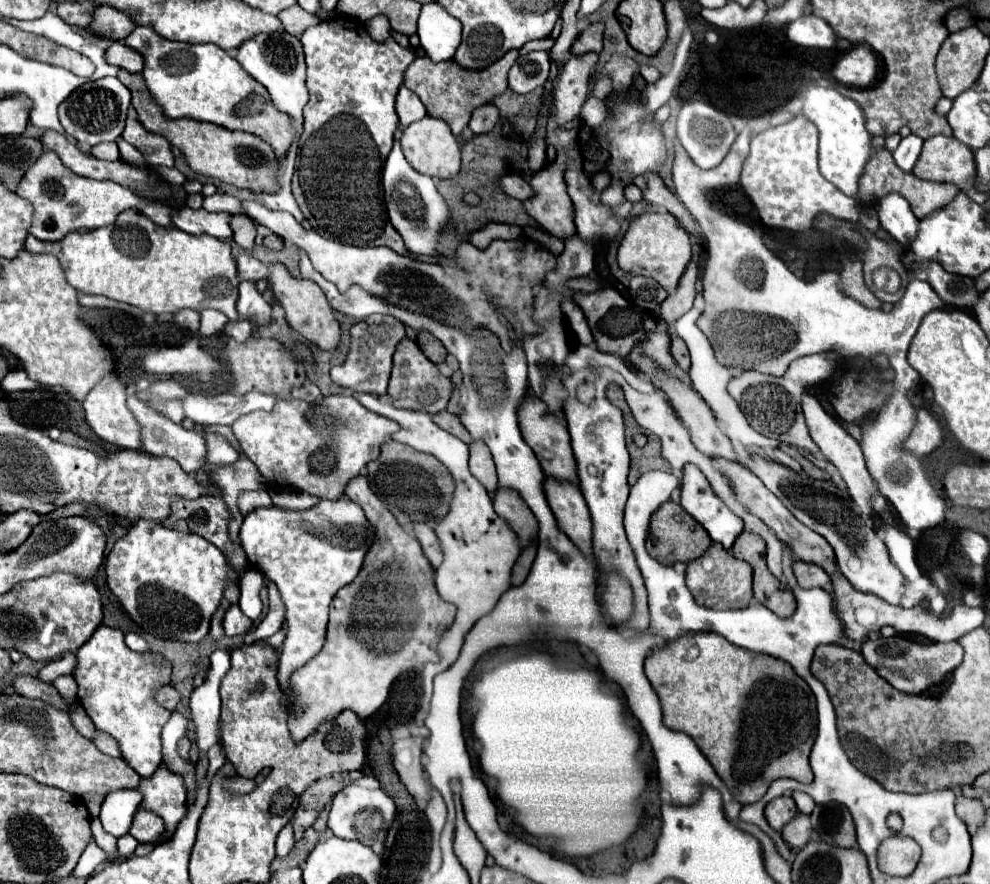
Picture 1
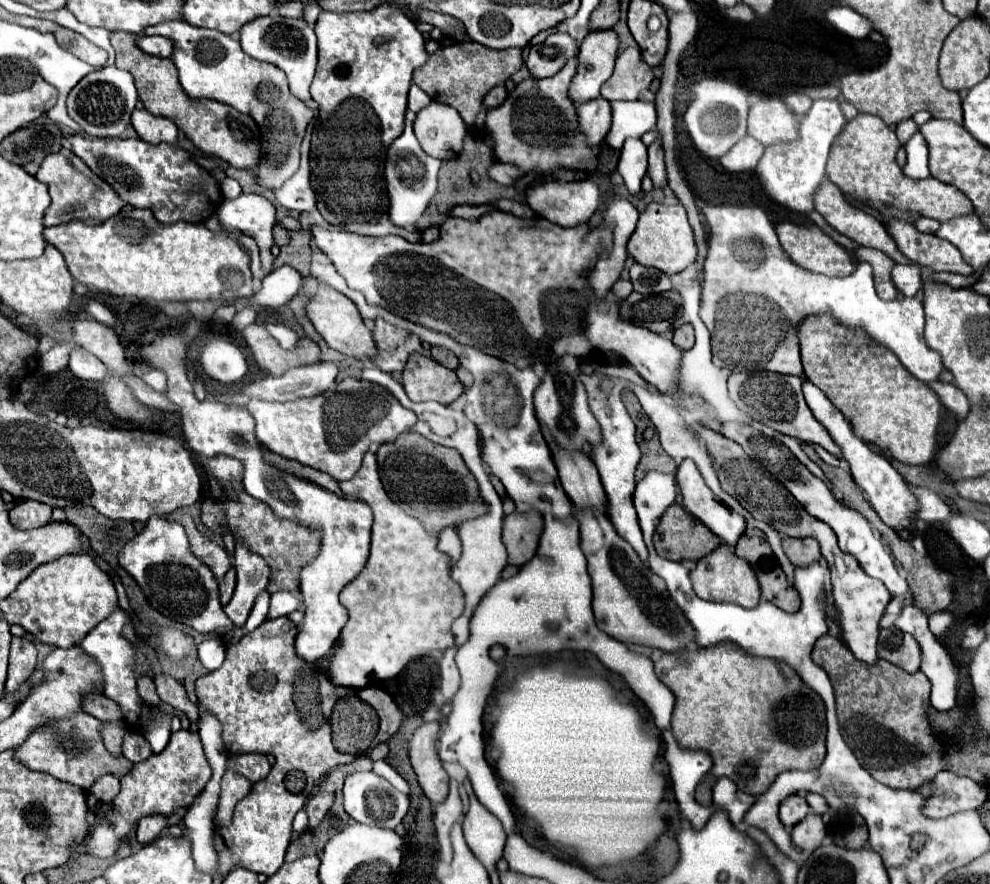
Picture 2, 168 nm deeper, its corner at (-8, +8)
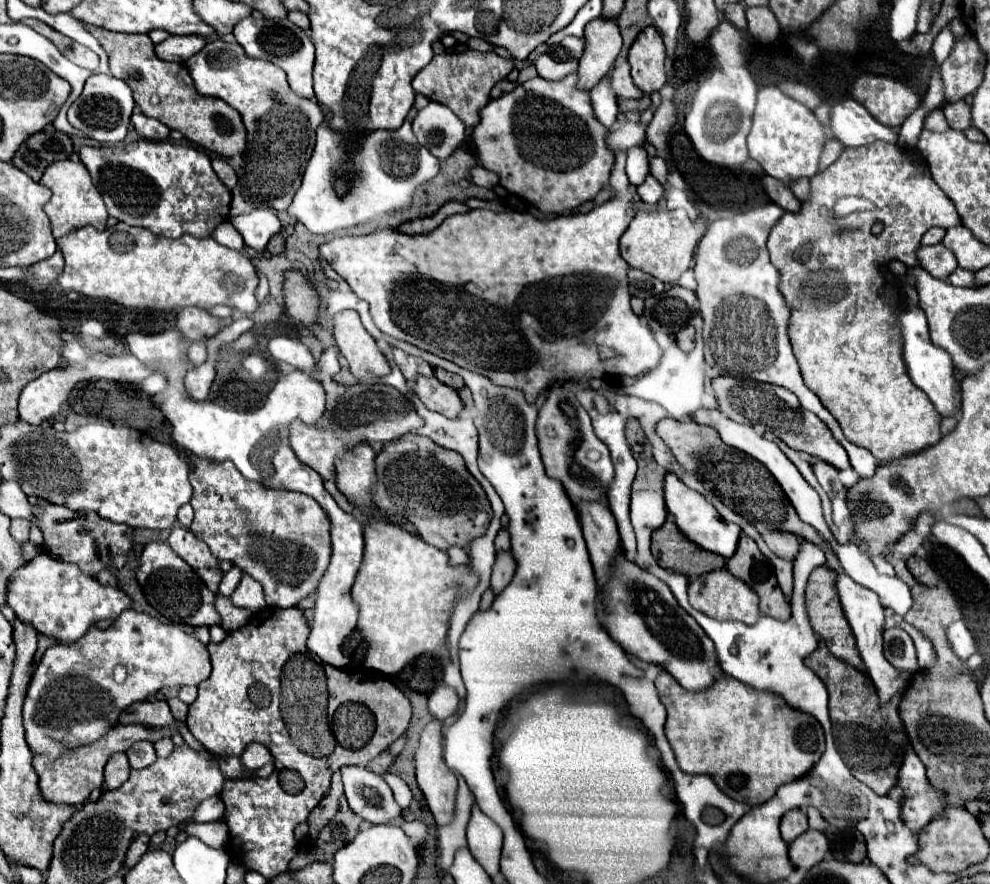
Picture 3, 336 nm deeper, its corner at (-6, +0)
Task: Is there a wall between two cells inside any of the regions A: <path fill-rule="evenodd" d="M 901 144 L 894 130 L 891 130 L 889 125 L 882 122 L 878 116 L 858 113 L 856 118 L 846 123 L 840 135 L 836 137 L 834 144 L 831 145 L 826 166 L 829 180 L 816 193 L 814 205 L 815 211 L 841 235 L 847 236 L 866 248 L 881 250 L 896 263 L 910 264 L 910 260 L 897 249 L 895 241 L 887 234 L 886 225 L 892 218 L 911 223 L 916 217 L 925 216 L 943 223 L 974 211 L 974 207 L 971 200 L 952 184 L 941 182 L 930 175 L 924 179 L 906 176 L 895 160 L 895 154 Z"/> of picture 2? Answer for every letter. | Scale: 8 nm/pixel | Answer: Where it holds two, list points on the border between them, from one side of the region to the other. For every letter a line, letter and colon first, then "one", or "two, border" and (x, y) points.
A: two, border (829, 180), (839, 188), (852, 205), (872, 215), (885, 225)

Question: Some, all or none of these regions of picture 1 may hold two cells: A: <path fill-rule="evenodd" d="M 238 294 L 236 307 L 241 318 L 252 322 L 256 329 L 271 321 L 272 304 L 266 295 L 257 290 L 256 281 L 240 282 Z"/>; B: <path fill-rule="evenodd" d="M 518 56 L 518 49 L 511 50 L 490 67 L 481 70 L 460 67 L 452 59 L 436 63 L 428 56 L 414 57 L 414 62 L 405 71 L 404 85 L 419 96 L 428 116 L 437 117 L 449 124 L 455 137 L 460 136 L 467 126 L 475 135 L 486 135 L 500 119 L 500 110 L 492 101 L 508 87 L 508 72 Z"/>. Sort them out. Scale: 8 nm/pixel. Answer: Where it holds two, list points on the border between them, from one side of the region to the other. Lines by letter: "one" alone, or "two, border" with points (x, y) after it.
A: one
B: two, border (491, 103), (477, 107), (471, 113), (468, 125)

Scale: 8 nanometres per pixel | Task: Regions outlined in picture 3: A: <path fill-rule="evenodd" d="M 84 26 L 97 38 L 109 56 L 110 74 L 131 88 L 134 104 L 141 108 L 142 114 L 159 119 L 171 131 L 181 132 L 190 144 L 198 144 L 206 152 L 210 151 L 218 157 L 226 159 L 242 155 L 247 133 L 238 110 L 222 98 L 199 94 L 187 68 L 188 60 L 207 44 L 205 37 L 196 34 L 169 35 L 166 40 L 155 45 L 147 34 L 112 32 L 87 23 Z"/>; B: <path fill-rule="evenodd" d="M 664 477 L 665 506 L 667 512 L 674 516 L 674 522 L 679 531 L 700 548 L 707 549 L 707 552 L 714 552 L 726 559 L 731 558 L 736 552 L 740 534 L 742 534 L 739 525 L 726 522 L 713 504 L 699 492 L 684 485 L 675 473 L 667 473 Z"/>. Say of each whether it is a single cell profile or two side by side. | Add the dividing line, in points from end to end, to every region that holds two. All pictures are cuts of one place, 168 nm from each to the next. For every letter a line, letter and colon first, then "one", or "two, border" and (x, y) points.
A: two, border (156, 45), (154, 51), (159, 57), (169, 61), (186, 63)
B: one

